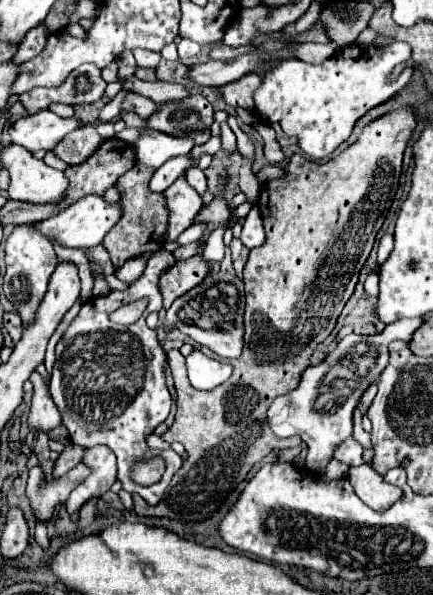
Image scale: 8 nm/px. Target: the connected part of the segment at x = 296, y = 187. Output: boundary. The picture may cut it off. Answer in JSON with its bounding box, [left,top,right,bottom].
[132,107,416,521]

